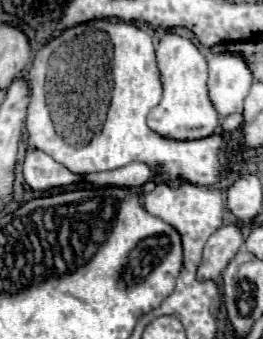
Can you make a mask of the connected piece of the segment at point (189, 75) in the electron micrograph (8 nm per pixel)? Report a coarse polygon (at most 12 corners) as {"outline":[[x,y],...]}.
{"outline":[[166,32],[156,58],[164,96],[148,126],[196,140],[216,132],[204,54]]}

